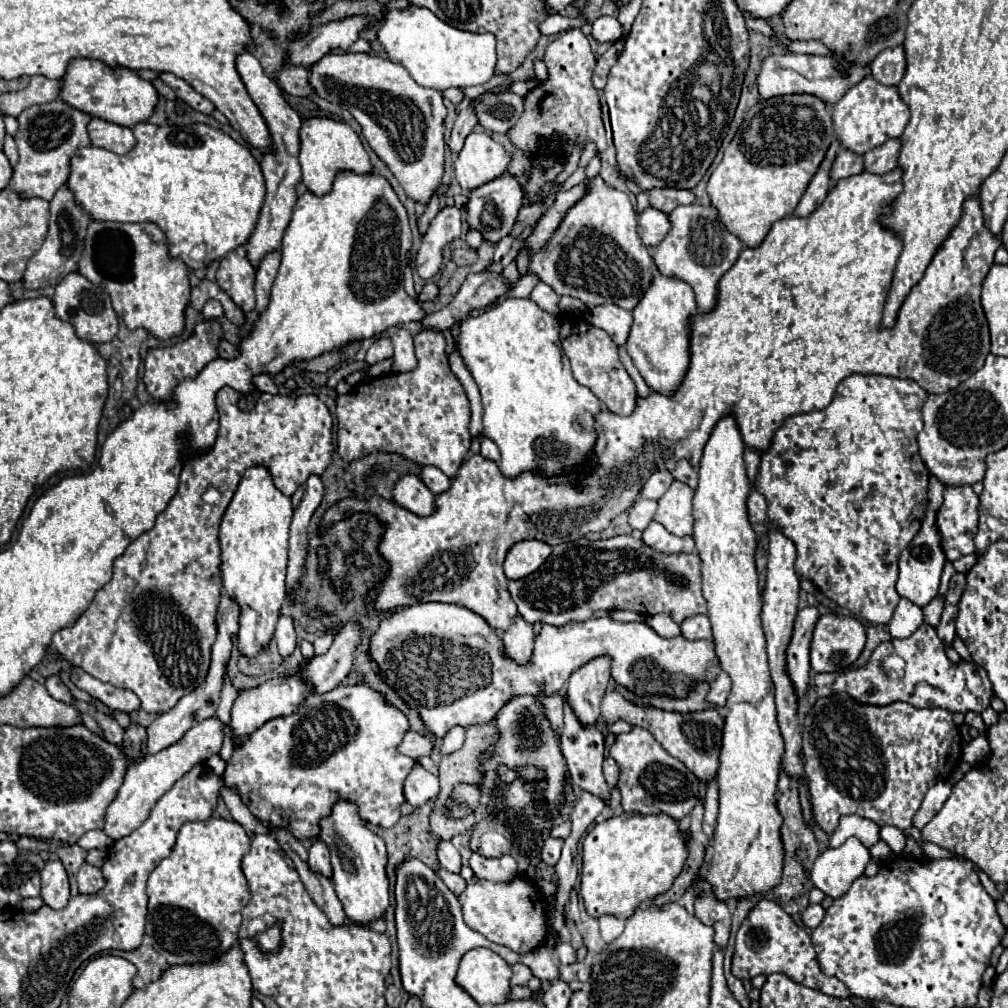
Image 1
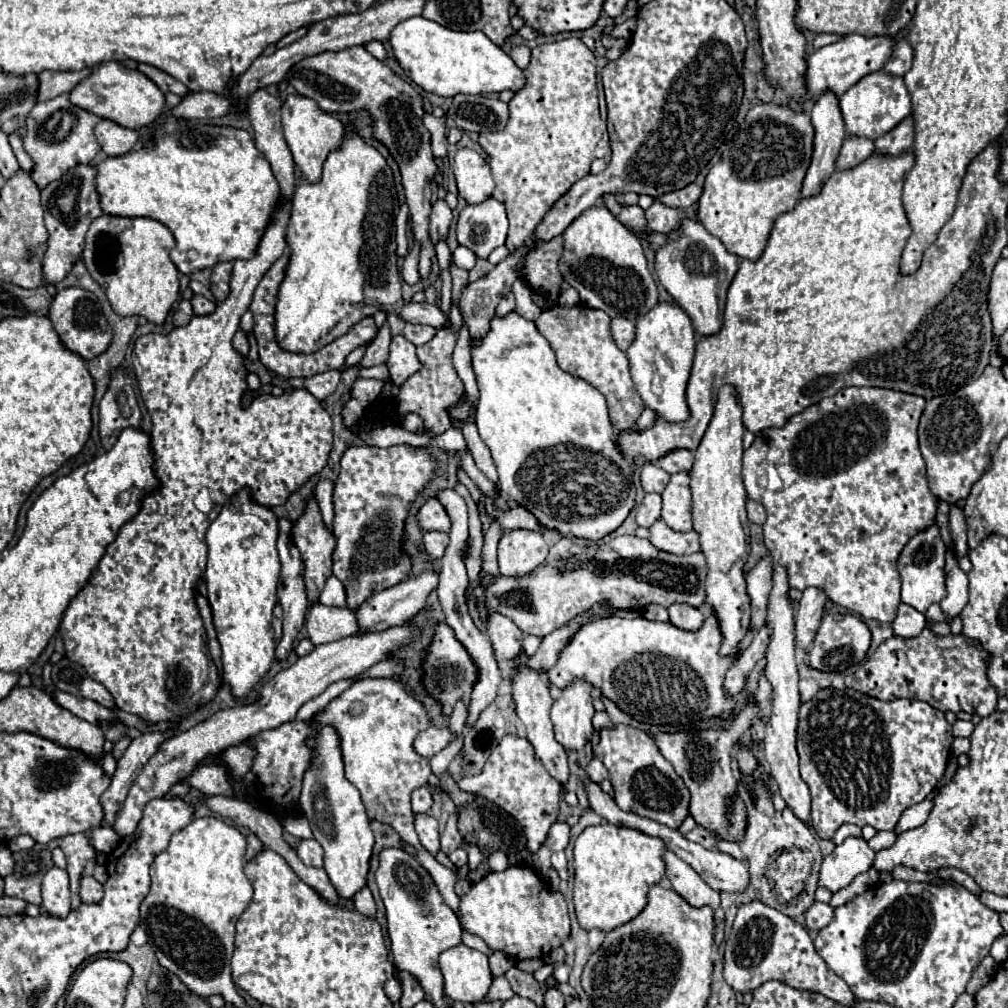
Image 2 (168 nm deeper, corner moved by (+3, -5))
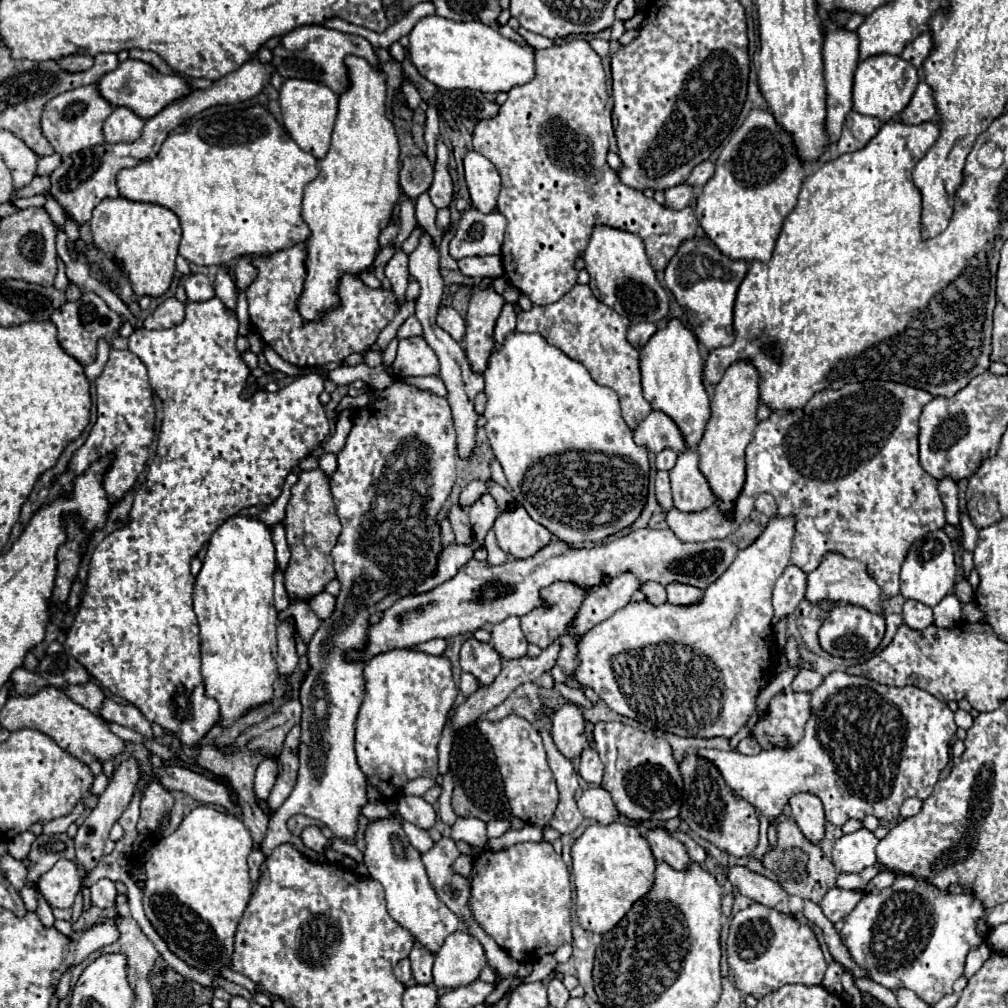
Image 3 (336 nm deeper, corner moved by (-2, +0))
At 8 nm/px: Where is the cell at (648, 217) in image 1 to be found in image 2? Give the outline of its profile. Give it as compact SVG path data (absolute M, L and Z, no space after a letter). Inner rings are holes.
M655 201L647 211L647 221L649 221L649 227L653 231L659 231L659 233L669 233L671 229L675 229L681 221L681 211L675 209L675 207L667 207L663 205L661 201Z

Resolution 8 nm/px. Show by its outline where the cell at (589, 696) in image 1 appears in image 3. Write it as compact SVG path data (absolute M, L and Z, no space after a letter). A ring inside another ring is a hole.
M574 702L564 704L554 712L552 722L554 722L552 738L558 750L570 760L580 756L586 746L586 734L584 734L586 720L580 706L576 706Z

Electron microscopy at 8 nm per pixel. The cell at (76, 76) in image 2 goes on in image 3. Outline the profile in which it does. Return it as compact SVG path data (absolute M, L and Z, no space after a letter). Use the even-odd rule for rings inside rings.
M80 54L80 56L66 56L66 58L60 58L58 60L58 66L66 72L82 72L82 70L88 70L92 68L94 64L94 58L88 56L88 54Z

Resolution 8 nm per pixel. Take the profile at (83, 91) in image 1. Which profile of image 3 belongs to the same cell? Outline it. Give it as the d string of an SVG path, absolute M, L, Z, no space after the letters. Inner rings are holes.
M132 58L120 62L120 66L116 70L104 74L96 86L98 86L98 92L102 94L102 98L108 100L112 106L126 106L144 120L156 116L170 102L174 102L180 96L186 96L190 92L188 84L182 76L178 76L178 74L164 76L156 68L152 68L150 64L140 62L140 60L132 60Z

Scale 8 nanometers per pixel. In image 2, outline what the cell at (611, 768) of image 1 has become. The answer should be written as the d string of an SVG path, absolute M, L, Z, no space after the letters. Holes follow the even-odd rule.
M593 757L593 759L587 763L585 771L587 771L589 779L595 781L595 783L601 783L603 779L607 779L607 769L605 769L605 765L603 765L597 757Z

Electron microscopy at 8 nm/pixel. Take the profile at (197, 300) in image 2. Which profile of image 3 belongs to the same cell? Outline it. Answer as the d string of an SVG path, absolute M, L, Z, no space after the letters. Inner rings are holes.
M190 274L190 276L182 276L180 278L186 296L190 302L204 302L214 298L214 288L208 282L208 278L204 274Z

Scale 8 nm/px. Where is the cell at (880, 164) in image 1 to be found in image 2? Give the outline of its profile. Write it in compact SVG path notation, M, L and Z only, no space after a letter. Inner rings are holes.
M909 115L899 125L895 125L889 133L875 139L875 151L887 155L901 155L903 151L911 149L913 139L915 139L915 123L913 117Z

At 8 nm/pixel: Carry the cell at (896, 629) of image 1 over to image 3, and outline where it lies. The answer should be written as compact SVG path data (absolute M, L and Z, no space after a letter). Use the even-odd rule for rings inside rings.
M906 600L902 616L904 616L904 624L912 630L924 630L928 624L934 622L932 608L916 600Z

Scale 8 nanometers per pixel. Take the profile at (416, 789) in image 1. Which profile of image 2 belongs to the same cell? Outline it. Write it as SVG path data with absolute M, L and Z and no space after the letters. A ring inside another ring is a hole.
M429 785L419 787L411 793L411 807L413 807L415 813L427 813L431 805L433 805L433 797L431 797L431 791L429 791Z

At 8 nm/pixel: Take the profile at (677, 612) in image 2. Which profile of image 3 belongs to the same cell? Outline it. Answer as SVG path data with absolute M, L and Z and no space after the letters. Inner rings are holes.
M668 584L668 602L676 606L692 606L702 600L702 590L692 588L688 584Z

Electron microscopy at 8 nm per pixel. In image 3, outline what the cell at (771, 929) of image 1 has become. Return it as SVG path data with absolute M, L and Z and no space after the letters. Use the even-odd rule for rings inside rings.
M752 904L732 918L726 950L734 986L758 1000L782 984L820 984L826 974L826 960L814 930L794 916L764 904Z

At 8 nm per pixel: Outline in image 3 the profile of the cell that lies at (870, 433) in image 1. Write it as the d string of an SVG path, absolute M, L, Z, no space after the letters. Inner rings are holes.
M860 382L860 384L846 384L840 390L824 390L818 392L816 396L812 396L812 400L802 408L802 410L790 410L790 412L772 412L766 420L762 420L756 426L754 438L746 448L746 482L744 488L736 500L736 508L734 508L734 518L732 522L724 522L724 514L718 510L718 504L714 504L712 508L704 510L704 512L694 512L694 514L684 514L684 512L676 512L676 508L672 508L670 512L666 512L666 522L668 528L676 534L678 540L682 542L706 542L706 540L724 540L728 538L732 532L738 528L751 512L754 510L754 503L757 494L772 494L776 498L778 504L778 516L788 516L796 520L796 534L794 534L794 546L792 546L792 556L790 556L790 564L798 566L802 572L810 574L814 568L818 568L822 564L822 560L826 558L826 554L834 552L834 554L842 554L850 560L858 560L862 564L866 564L866 570L870 576L874 576L878 588L880 588L880 596L884 600L894 598L900 594L900 566L906 558L908 548L924 534L934 532L936 528L944 528L946 520L944 520L944 504L940 500L938 494L938 480L934 480L934 476L930 476L928 472L924 472L924 468L920 466L918 460L918 418L922 414L922 408L932 400L934 396L920 390L920 388L912 388L906 384L896 384L896 382L876 382L876 388L872 382Z

